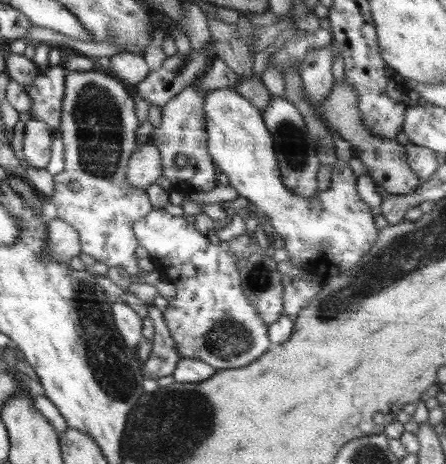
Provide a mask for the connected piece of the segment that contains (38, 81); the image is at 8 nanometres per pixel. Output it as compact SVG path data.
M63 64L39 69L39 74L33 78L33 84L25 91L33 104L30 115L33 120L47 124L50 127L52 139L61 126L63 95L65 95L65 78L67 71Z

